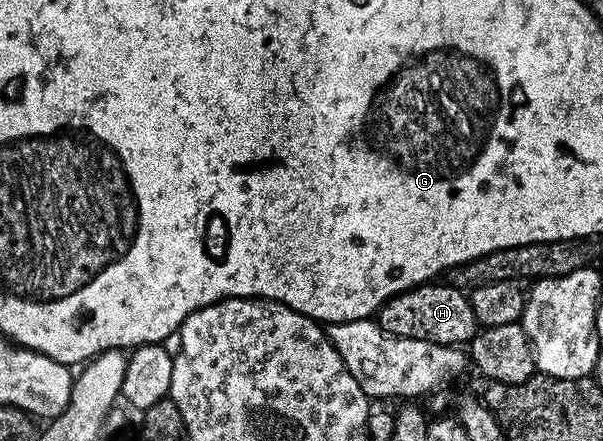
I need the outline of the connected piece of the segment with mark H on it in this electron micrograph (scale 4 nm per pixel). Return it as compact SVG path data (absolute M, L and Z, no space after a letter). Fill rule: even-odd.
M443 281L427 282L392 297L379 309L377 320L383 331L402 338L421 339L452 347L466 344L478 333L479 324L464 290Z

